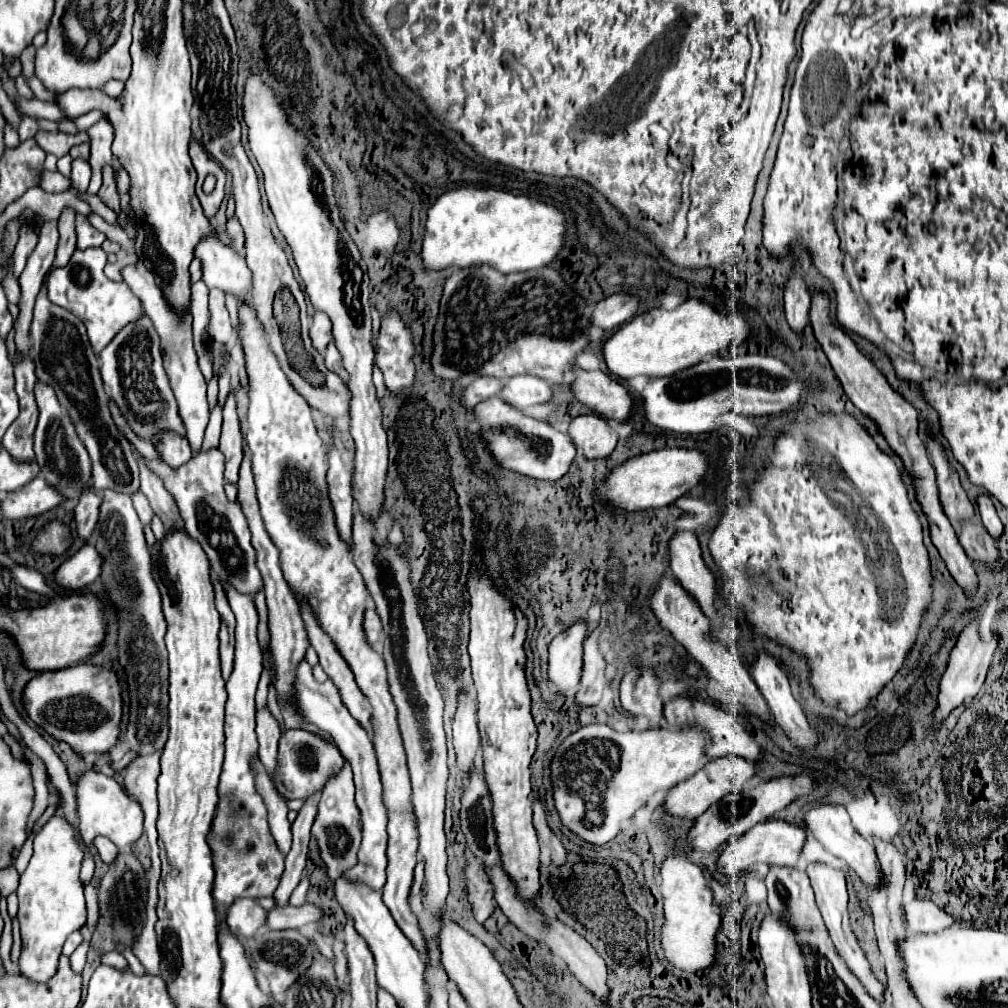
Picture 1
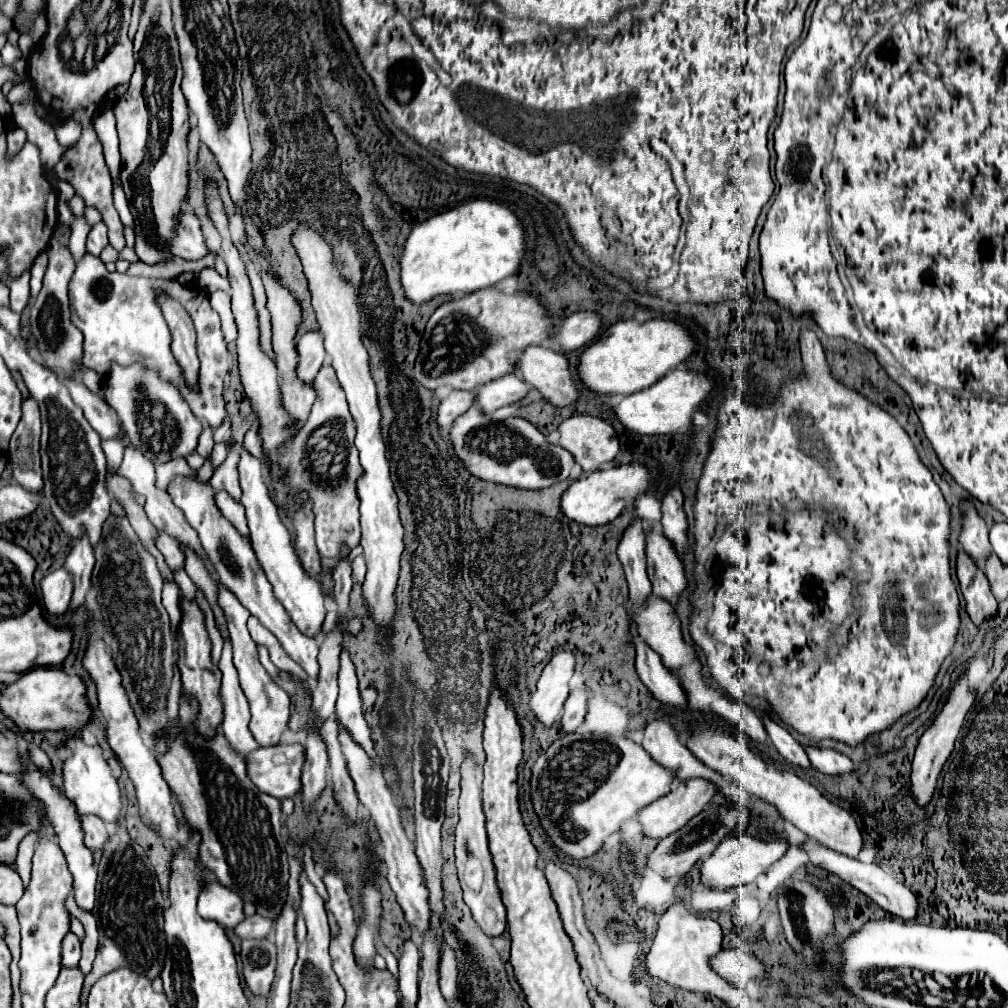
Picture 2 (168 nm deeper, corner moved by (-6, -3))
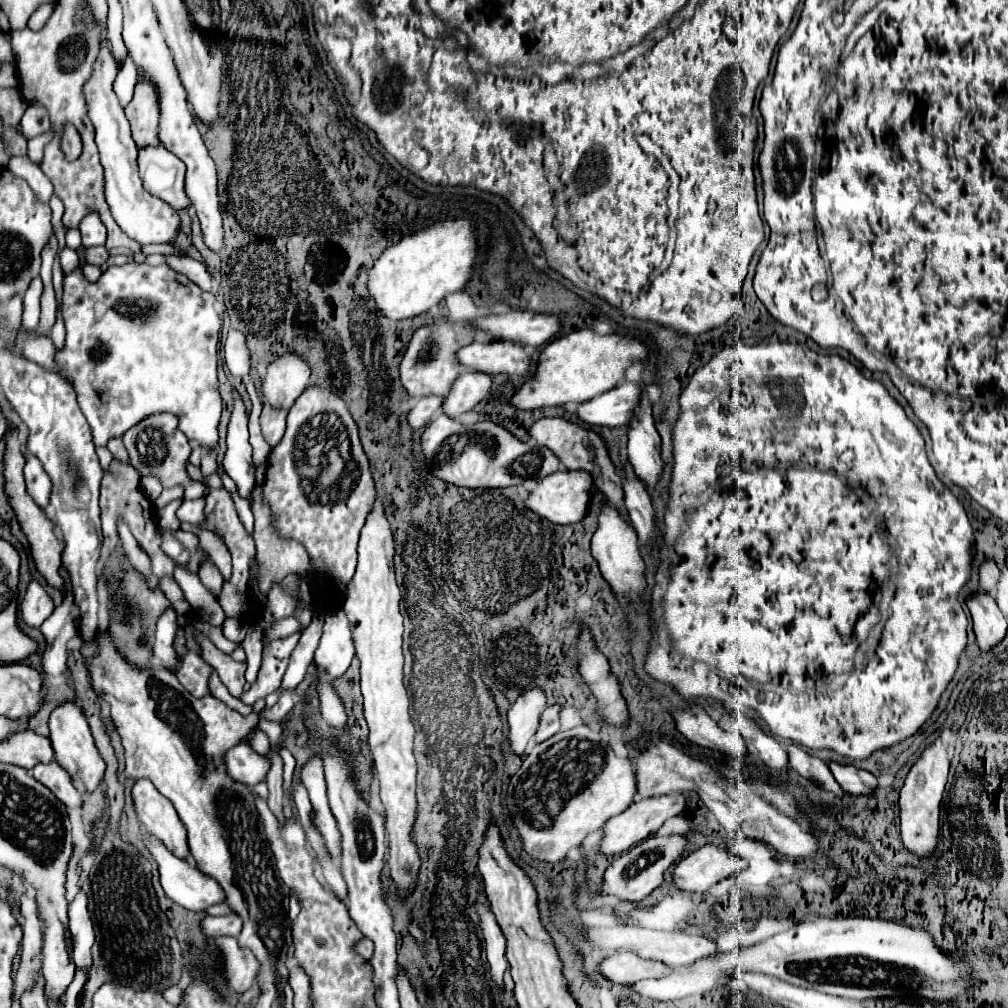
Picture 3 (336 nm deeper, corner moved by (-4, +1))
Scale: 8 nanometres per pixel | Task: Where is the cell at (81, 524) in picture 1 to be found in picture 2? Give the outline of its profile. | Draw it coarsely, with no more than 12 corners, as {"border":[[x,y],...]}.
{"border":[[86,534],[74,542],[64,568],[74,574],[70,608],[84,604],[94,568]]}

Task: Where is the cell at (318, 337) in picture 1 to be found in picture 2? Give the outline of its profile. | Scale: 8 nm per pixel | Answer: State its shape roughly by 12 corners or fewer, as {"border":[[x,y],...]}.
{"border":[[320,330],[298,340],[298,376],[312,382],[324,364]]}

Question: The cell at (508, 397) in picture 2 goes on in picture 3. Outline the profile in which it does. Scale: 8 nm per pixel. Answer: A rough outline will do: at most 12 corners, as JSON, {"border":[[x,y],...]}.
{"border":[[462,372],[444,396],[446,416],[468,412],[490,396],[490,374]]}

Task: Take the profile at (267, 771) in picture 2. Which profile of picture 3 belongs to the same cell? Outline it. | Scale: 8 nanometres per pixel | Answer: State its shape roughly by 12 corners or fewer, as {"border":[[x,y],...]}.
{"border":[[238,744],[222,762],[230,778],[248,786],[262,782],[270,758]]}

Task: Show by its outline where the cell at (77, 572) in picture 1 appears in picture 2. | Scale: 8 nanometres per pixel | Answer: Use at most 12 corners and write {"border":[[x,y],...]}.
{"border":[[66,568],[40,582],[44,610],[64,614],[74,582]]}

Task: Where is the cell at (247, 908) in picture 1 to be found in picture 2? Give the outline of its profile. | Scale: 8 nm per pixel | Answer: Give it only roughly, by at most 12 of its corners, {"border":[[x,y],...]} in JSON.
{"border":[[216,880],[206,882],[198,914],[224,928],[244,918],[244,900]]}

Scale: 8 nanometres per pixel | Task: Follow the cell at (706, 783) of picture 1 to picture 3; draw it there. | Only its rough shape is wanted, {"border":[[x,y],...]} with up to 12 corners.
{"border":[[682,794],[638,800],[604,826],[598,852],[628,852],[684,810]]}

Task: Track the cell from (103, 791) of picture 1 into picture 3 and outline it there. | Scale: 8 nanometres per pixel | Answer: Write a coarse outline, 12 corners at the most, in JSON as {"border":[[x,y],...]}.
{"border":[[76,702],[50,714],[58,764],[92,792],[106,764]]}

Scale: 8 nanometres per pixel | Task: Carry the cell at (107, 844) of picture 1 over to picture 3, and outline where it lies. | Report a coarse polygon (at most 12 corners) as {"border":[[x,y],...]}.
{"border":[[54,760],[32,768],[68,808],[82,804],[68,772]]}

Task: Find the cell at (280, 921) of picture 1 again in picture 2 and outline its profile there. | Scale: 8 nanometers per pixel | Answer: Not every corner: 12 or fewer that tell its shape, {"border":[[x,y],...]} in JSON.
{"border":[[260,914],[248,916],[236,934],[240,938],[268,938],[274,922]]}

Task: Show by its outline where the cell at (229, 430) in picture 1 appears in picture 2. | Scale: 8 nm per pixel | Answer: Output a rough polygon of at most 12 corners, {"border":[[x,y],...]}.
{"border":[[232,440],[226,460],[210,478],[214,490],[242,494],[240,446]]}

